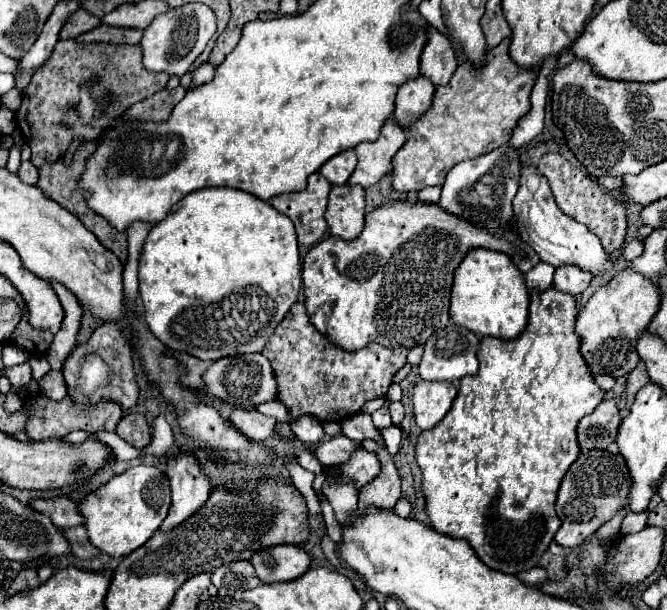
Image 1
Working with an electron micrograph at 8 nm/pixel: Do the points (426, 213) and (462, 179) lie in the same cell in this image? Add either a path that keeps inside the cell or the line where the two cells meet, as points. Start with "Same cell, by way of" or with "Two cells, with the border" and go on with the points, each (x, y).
Two cells, with the border (438, 203), (441, 208), (444, 208), (444, 211), (470, 220), (478, 227), (488, 229), (494, 235), (505, 237)

